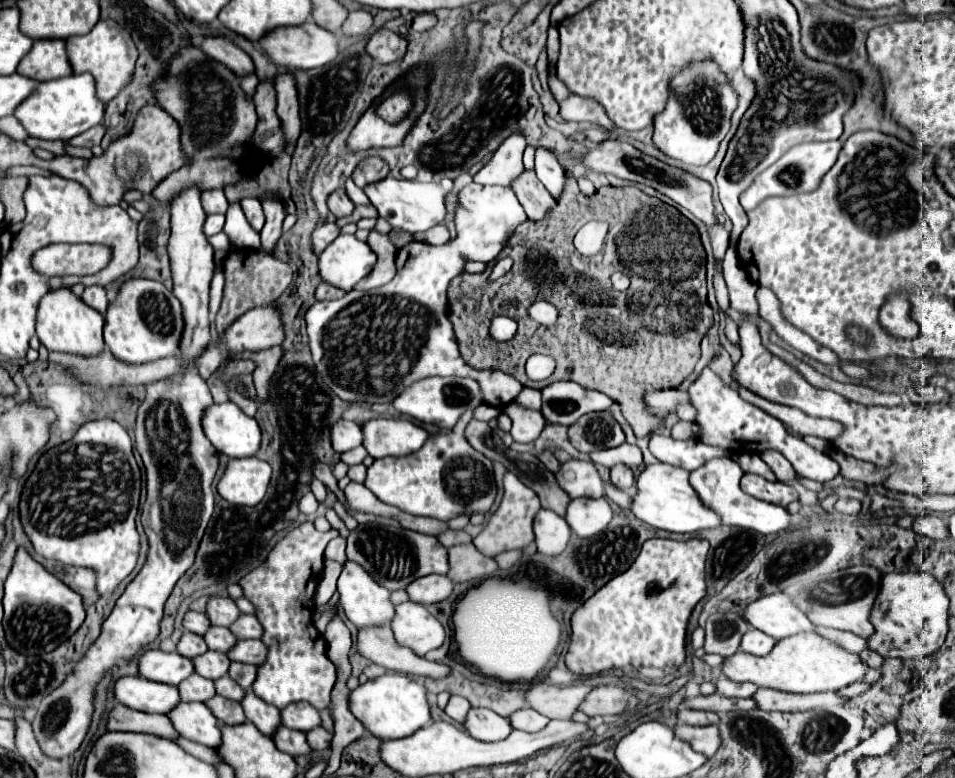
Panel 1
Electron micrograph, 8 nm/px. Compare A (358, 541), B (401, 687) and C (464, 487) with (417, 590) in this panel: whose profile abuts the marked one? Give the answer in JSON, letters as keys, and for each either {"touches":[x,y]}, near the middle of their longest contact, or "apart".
{"A":{"touches":[423,576]},"B":"apart","C":"apart"}

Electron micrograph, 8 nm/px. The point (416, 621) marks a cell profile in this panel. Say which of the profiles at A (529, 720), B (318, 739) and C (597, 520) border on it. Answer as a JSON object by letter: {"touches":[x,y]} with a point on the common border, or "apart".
{"A":"apart","B":"apart","C":"apart"}

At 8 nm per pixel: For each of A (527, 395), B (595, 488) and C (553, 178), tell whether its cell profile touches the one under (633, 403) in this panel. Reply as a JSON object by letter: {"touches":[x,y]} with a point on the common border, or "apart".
{"A":{"touches":[532,388]},"B":"apart","C":{"touches":[563,187]}}

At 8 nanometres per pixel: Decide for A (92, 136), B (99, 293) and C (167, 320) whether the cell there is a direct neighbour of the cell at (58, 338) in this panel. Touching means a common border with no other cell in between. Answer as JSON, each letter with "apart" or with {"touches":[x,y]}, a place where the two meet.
{"A":"apart","B":{"touches":[91,306]},"C":{"touches":[102,331]}}

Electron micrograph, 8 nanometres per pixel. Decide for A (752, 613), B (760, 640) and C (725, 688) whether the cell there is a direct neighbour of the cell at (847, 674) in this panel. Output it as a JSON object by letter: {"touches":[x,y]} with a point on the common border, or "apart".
{"A":{"touches":[788,635]},"B":{"touches":[758,655]},"C":{"touches":[739,682]}}

